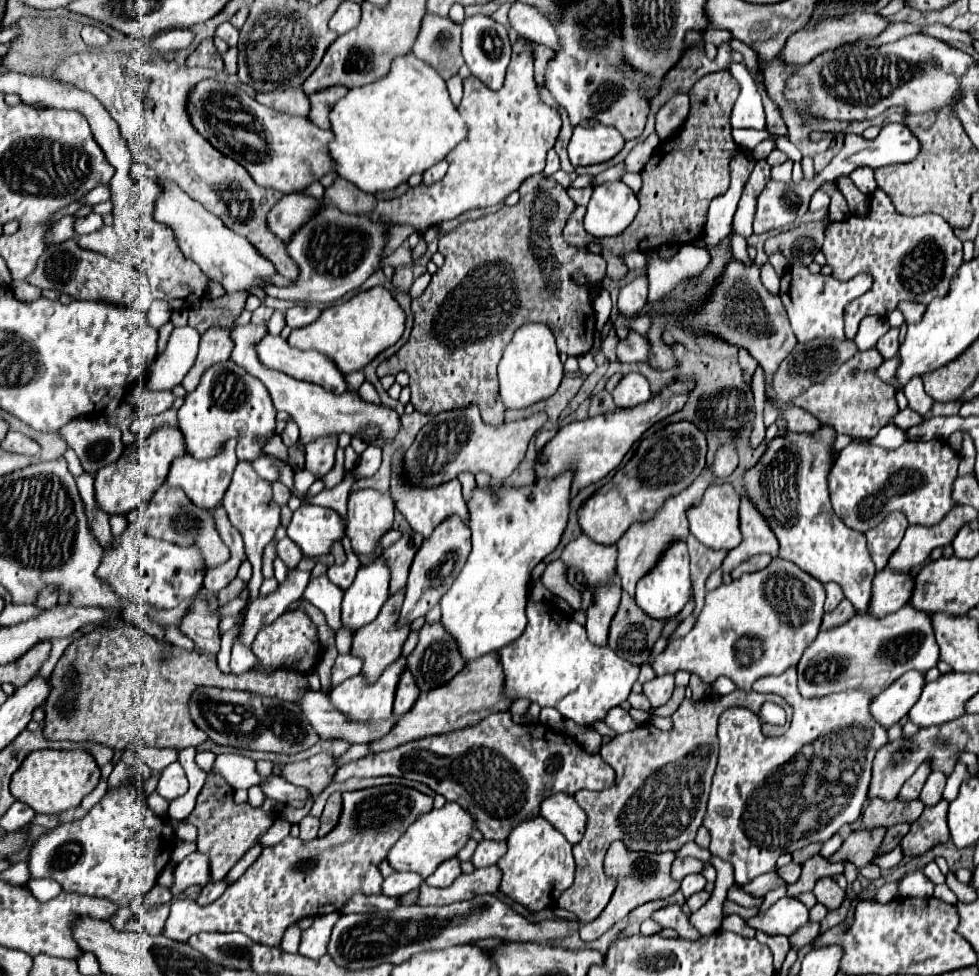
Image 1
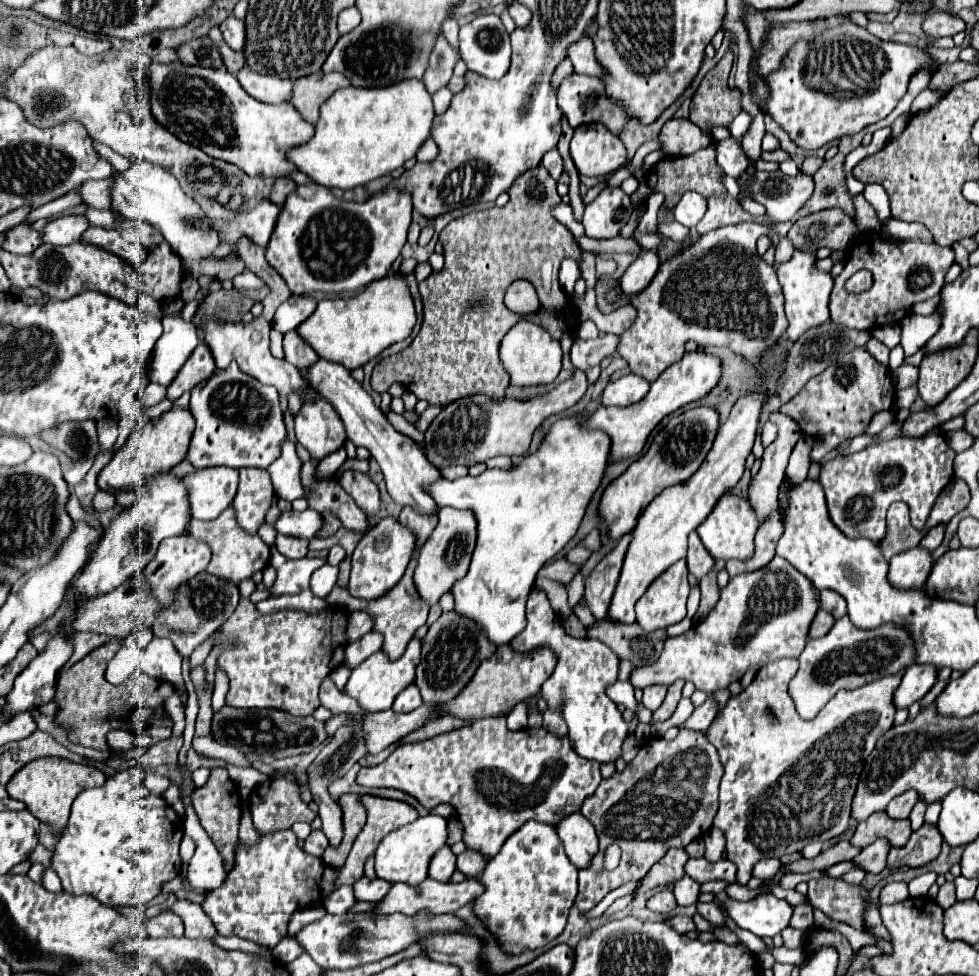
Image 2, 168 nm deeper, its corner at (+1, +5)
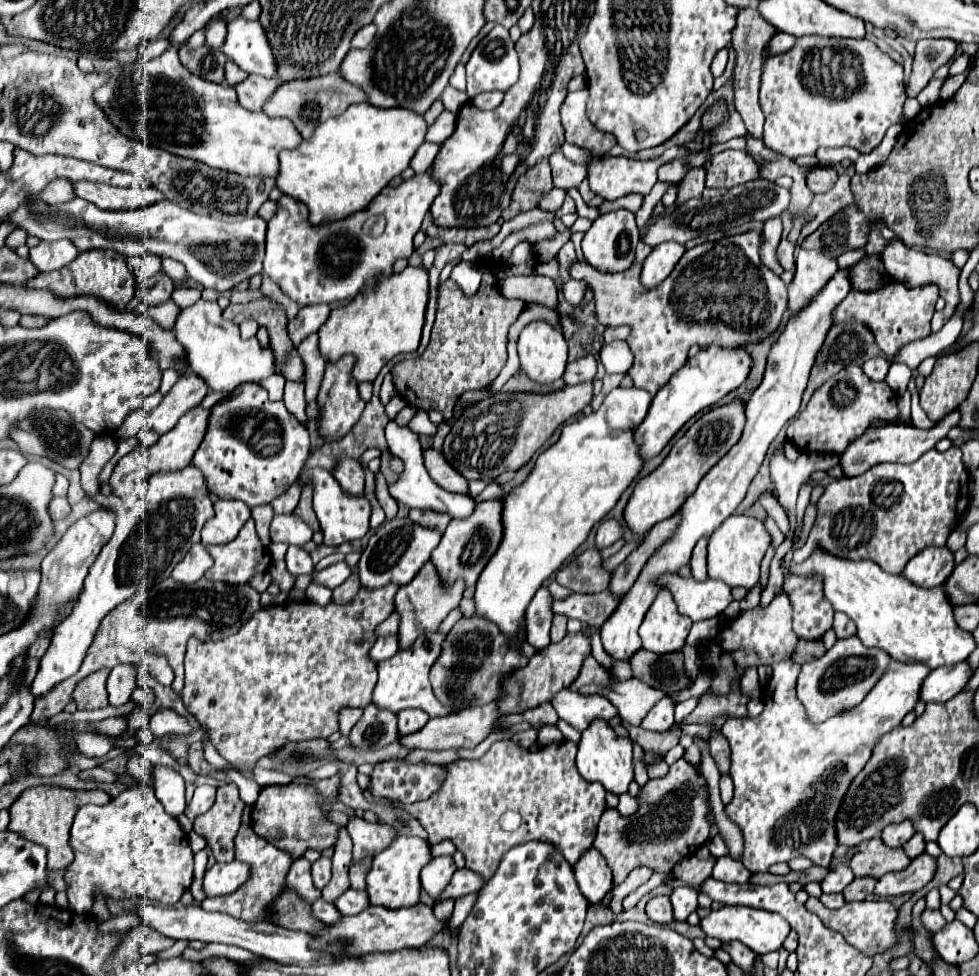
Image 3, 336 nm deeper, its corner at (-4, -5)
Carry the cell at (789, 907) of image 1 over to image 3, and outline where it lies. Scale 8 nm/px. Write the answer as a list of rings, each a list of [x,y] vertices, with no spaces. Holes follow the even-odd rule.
[[[722,906],[720,910],[712,910],[706,918],[700,920],[700,928],[706,936],[718,938],[722,944],[740,940],[758,956],[780,950],[784,938],[790,932],[790,924],[780,914],[770,914],[766,910],[754,910],[748,906]]]

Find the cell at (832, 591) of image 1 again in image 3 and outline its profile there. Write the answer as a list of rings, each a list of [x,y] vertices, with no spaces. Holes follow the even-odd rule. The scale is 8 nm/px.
[[[842,612],[834,616],[834,632],[838,638],[850,638],[856,636],[856,624]]]

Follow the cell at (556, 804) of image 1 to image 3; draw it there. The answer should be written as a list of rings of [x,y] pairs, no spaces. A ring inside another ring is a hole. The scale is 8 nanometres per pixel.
[[[590,848],[590,852],[582,856],[582,862],[578,862],[578,866],[574,868],[574,874],[580,892],[590,904],[598,904],[614,886],[612,870],[596,848]]]

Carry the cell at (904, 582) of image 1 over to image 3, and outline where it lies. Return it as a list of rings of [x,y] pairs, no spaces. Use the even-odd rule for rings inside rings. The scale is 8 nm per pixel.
[[[930,546],[920,554],[916,554],[906,564],[902,576],[920,588],[934,588],[942,586],[948,580],[954,566],[956,566],[954,554],[946,550],[946,546],[944,548]]]

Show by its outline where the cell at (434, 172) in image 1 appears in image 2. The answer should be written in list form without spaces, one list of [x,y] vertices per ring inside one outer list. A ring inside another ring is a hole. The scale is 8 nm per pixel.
[[[431,138],[423,144],[421,152],[417,152],[417,160],[419,160],[419,162],[433,162],[437,156],[439,156],[439,152],[437,152],[437,144],[435,144]]]

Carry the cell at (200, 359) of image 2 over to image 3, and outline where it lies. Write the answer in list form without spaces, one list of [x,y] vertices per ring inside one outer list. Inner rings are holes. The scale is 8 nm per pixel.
[[[192,372],[182,376],[162,398],[160,406],[144,416],[144,428],[154,430],[158,436],[170,432],[174,424],[178,424],[180,416],[186,414],[190,408],[198,406],[206,394],[208,386],[206,382],[202,382],[202,378]]]

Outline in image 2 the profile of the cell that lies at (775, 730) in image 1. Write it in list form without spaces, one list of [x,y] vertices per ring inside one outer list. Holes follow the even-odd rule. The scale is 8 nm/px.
[[[681,728],[673,740],[649,738],[623,772],[601,780],[597,792],[585,798],[581,806],[583,816],[597,830],[599,850],[591,864],[579,870],[579,894],[573,906],[581,912],[591,910],[617,886],[641,880],[669,848],[685,848],[691,840],[701,838],[711,828],[719,808],[717,790],[721,776],[723,768],[717,748],[703,732]],[[611,842],[621,846],[623,856],[619,866],[607,872],[603,868],[603,852]]]

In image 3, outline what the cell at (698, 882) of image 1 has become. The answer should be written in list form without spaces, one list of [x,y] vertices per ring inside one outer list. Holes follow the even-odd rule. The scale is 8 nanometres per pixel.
[[[688,886],[674,888],[672,896],[670,896],[672,910],[674,910],[674,920],[686,920],[698,908],[696,898],[698,898],[698,894]]]

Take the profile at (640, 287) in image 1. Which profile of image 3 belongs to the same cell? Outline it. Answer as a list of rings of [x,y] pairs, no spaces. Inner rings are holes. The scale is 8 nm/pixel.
[[[678,242],[658,244],[644,262],[642,276],[640,276],[642,284],[650,286],[650,288],[658,286],[674,270],[674,266],[678,264],[678,260],[682,258],[684,252],[686,252],[686,248]]]

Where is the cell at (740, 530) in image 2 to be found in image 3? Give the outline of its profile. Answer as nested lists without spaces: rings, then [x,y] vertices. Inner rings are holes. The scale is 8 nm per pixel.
[[[746,514],[730,516],[710,536],[710,542],[708,542],[708,576],[726,582],[730,588],[740,586],[740,588],[750,590],[752,586],[758,584],[760,562],[762,562],[770,542],[772,542],[772,538],[760,520],[750,518]]]

